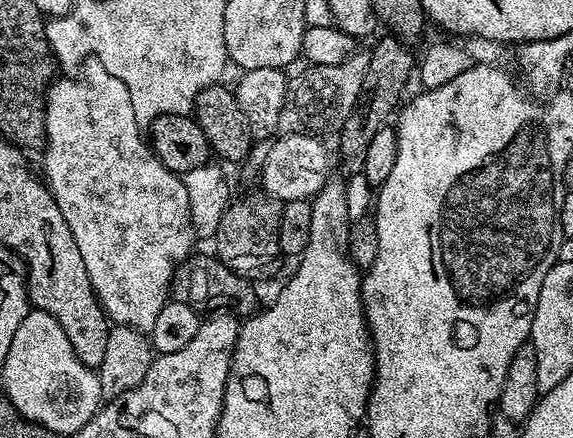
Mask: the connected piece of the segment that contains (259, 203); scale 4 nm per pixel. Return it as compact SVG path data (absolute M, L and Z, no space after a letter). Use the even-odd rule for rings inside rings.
M243 196L232 199L224 211L220 225L213 237L214 255L229 270L238 276L250 277L251 272L259 272L274 262L279 251L279 223L283 204L273 196Z

